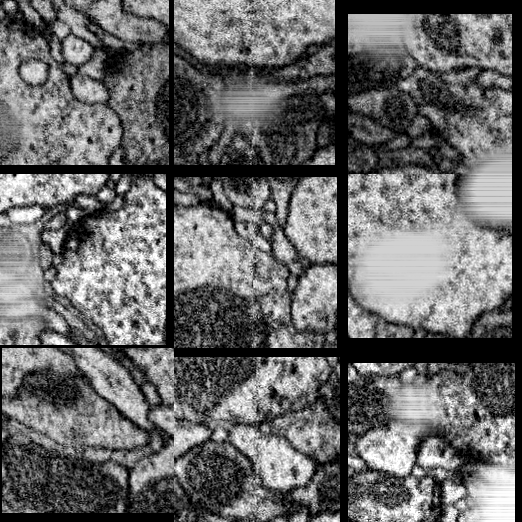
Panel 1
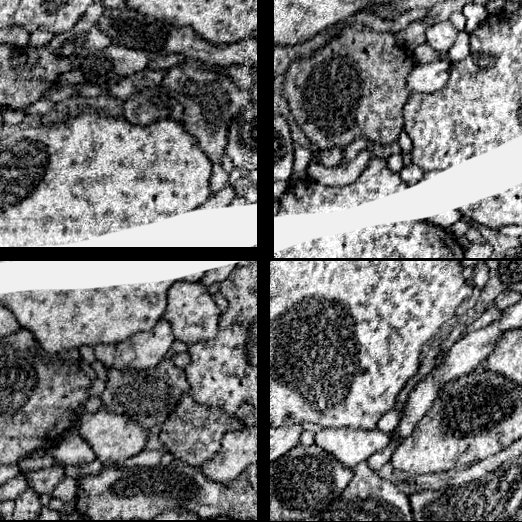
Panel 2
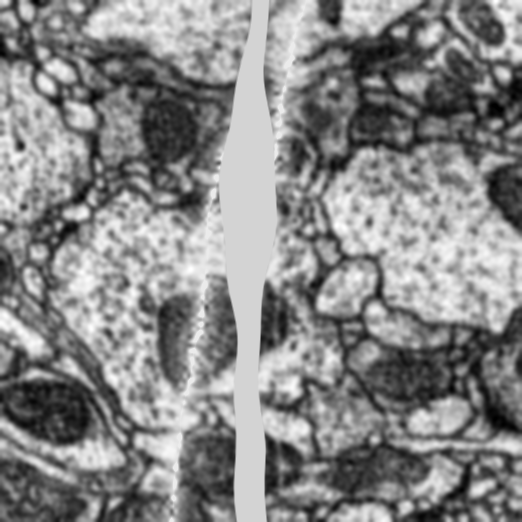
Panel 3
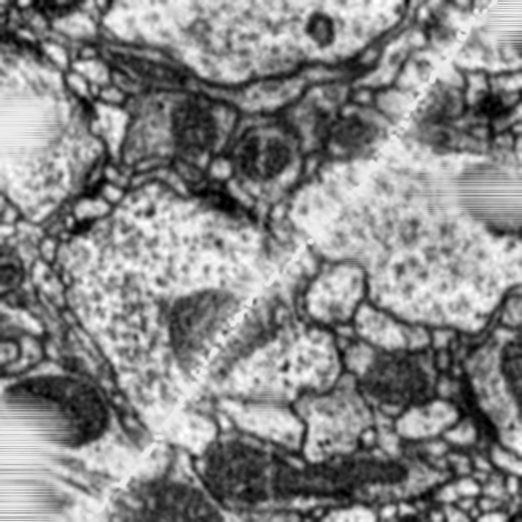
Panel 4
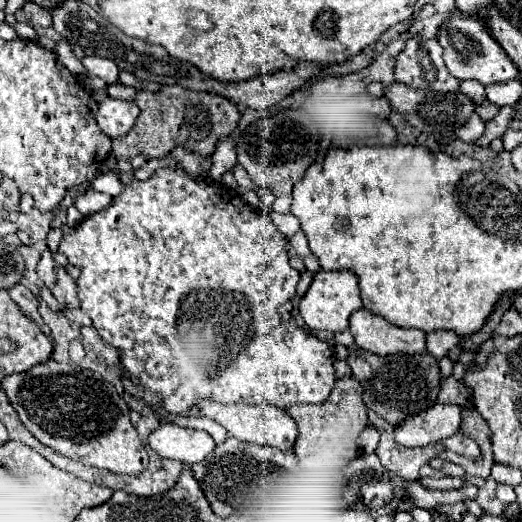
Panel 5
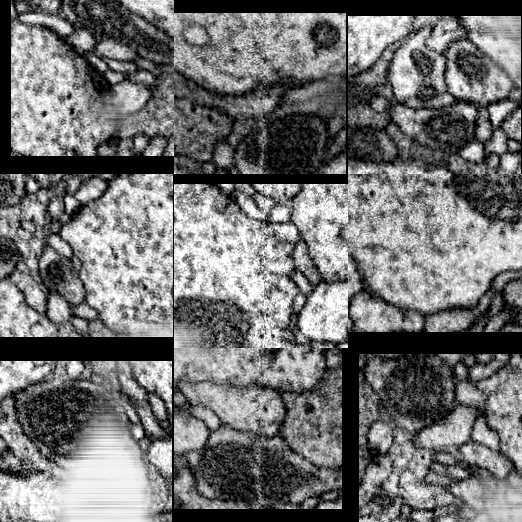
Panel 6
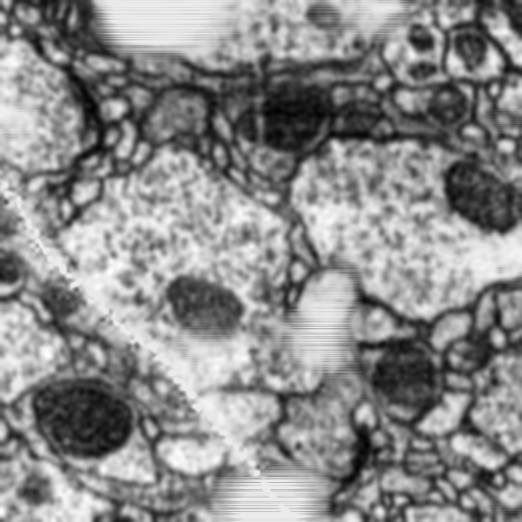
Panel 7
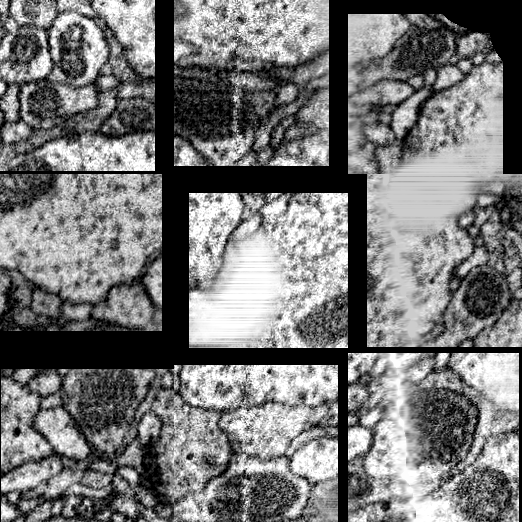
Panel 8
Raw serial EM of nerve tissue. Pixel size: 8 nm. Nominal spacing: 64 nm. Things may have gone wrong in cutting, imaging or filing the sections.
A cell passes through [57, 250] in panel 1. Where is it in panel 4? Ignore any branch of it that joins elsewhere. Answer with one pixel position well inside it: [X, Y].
[48, 246]

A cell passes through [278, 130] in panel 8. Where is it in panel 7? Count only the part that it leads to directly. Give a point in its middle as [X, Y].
[220, 155]

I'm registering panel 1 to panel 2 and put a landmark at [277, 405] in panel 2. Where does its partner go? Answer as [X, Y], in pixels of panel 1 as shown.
[247, 401]

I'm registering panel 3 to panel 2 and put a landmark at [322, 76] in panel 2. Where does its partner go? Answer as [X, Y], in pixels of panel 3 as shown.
[178, 115]

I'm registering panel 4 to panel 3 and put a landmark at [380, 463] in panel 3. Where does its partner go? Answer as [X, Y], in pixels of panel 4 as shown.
[367, 466]

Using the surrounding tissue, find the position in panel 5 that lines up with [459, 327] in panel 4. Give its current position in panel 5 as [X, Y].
[454, 333]

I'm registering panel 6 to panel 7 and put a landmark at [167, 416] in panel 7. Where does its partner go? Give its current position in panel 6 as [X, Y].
[158, 423]

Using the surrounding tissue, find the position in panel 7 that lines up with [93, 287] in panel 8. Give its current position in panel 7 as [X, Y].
[410, 304]

